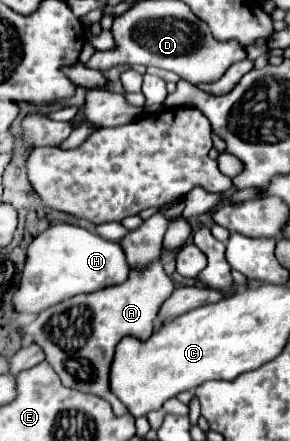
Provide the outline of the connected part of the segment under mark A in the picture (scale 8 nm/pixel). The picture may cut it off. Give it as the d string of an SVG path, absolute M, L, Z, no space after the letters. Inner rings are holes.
M161 263L149 265L145 271L131 269L131 277L111 289L75 295L59 305L45 309L31 325L21 331L33 335L35 343L47 355L47 361L61 377L63 385L81 393L91 393L107 399L113 407L115 415L125 415L127 407L111 393L109 387L109 371L115 357L115 347L123 337L135 337L139 341L147 341L155 329L155 317L163 301L173 293L173 281L163 271ZM93 313L95 313L95 329L93 329ZM81 359L89 363L81 363Z

